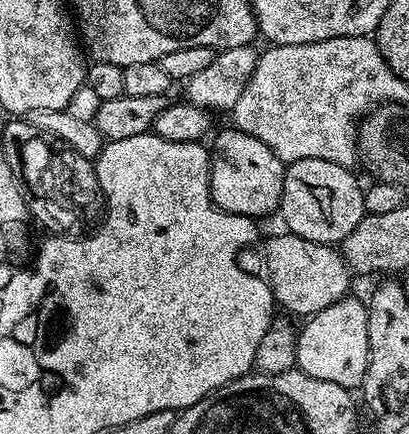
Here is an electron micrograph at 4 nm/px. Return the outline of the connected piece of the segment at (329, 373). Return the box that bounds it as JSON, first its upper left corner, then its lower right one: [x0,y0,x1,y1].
[296,295,368,391]

